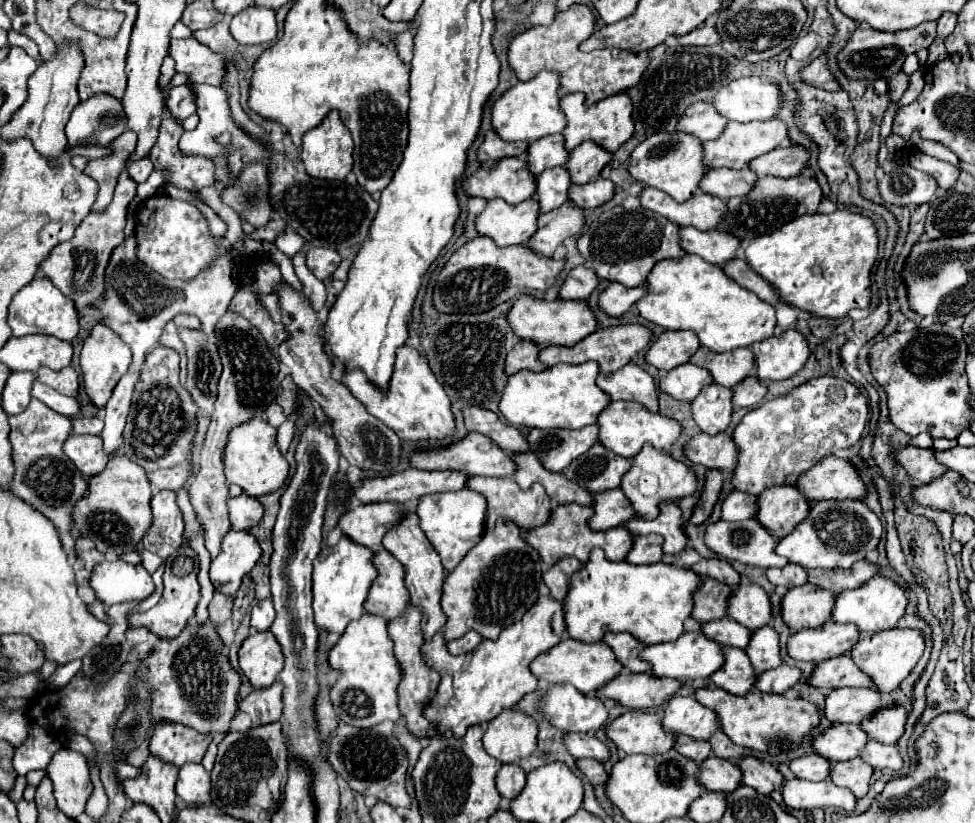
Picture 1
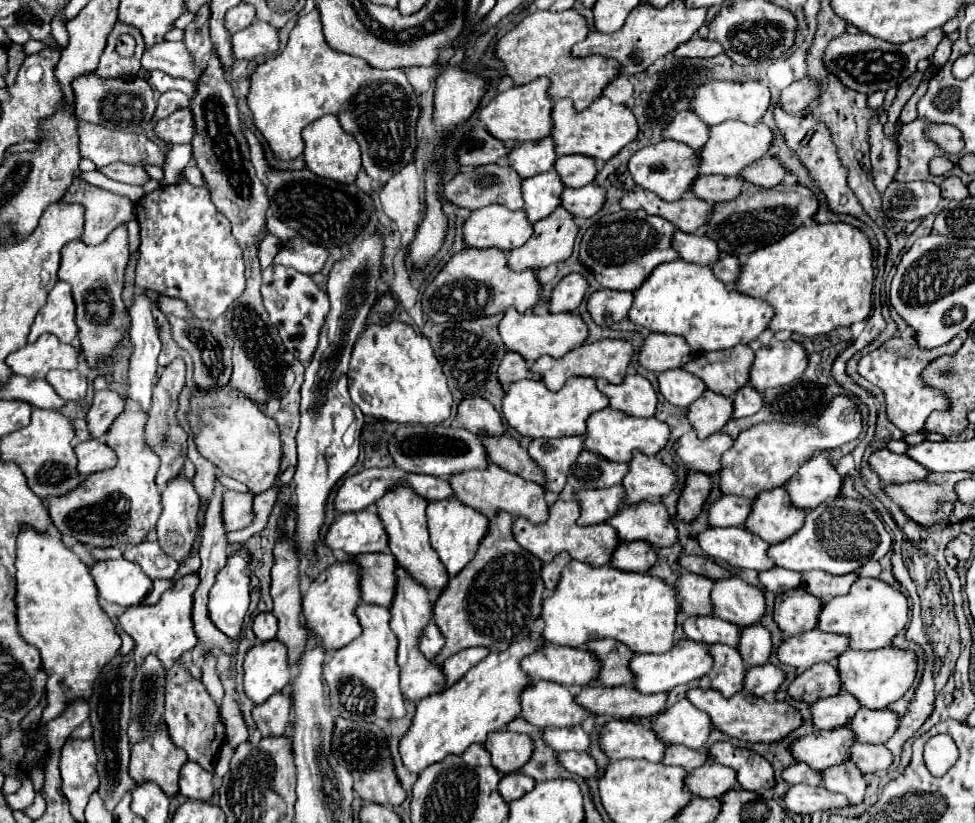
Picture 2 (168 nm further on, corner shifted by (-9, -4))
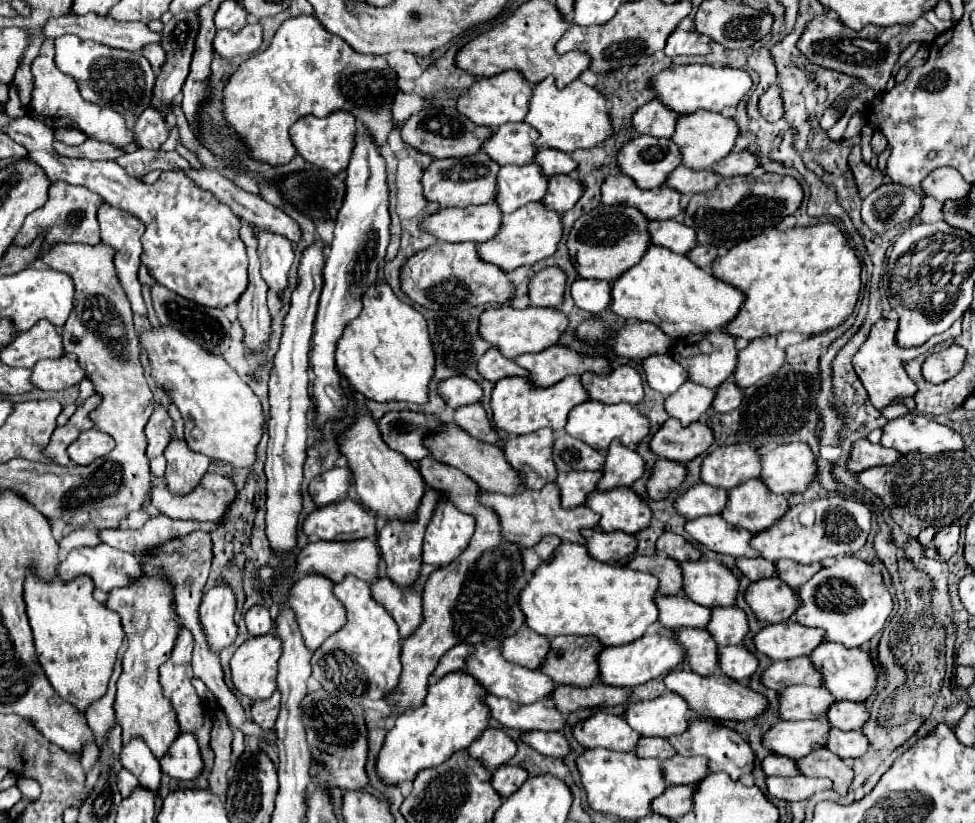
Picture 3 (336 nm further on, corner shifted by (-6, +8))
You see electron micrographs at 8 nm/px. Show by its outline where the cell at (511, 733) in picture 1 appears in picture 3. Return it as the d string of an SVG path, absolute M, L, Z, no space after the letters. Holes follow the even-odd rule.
M486 728L482 736L468 748L470 758L480 760L482 766L490 772L506 764L514 756L514 752L516 752L514 740L498 728Z

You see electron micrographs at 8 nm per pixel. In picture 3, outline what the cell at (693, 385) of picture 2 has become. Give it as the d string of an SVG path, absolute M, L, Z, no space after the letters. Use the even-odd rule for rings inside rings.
M654 354L642 360L646 382L662 396L674 394L686 382L686 370L668 354Z

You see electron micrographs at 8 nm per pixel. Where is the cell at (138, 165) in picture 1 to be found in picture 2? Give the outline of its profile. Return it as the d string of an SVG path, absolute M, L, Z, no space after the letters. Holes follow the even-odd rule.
M109 164L105 168L101 168L99 172L103 172L107 178L117 180L117 182L125 182L125 184L137 184L143 186L151 180L151 176L145 172L143 166L131 166L131 164Z

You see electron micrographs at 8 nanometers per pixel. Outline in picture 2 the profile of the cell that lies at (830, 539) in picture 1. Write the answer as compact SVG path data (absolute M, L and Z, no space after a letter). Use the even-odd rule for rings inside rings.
M835 498L809 510L803 528L789 540L773 544L769 558L773 558L777 566L795 572L823 570L829 574L849 574L859 570L867 560L881 560L889 552L891 542L881 518L867 502Z

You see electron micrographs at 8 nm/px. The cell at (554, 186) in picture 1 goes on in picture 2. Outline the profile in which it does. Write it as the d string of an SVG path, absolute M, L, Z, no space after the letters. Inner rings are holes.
M555 170L541 172L523 182L523 210L527 212L531 222L543 220L557 206L561 206L561 192L565 184Z

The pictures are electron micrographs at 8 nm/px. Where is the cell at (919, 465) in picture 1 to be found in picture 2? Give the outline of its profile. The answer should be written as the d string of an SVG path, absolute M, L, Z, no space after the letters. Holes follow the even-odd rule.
M881 448L871 454L869 464L875 468L879 474L881 482L887 484L905 484L905 482L915 482L915 480L927 480L929 470L917 462L913 462L909 456L893 454L887 448Z

